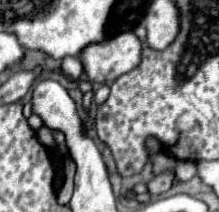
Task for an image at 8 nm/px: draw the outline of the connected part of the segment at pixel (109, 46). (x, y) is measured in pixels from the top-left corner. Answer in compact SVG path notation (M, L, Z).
M121 32L105 42L87 46L87 50L83 50L79 58L83 64L83 72L91 82L113 82L139 64L141 42L133 32Z

